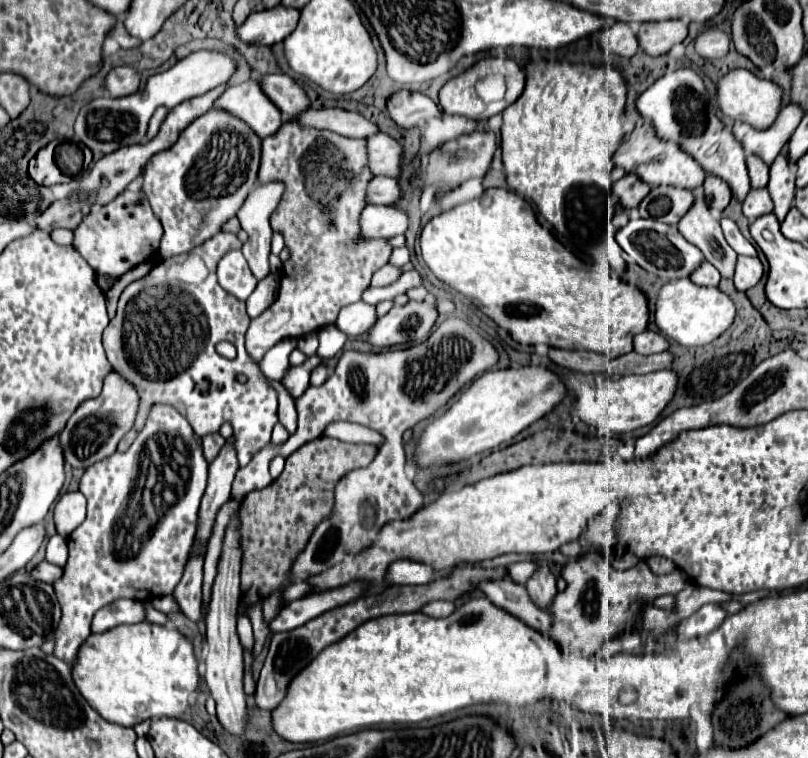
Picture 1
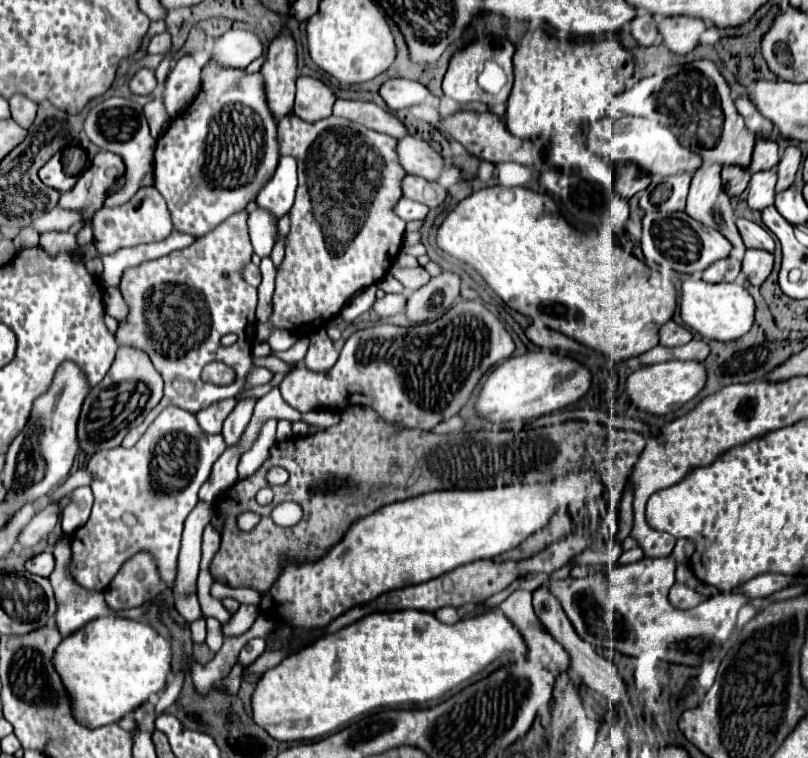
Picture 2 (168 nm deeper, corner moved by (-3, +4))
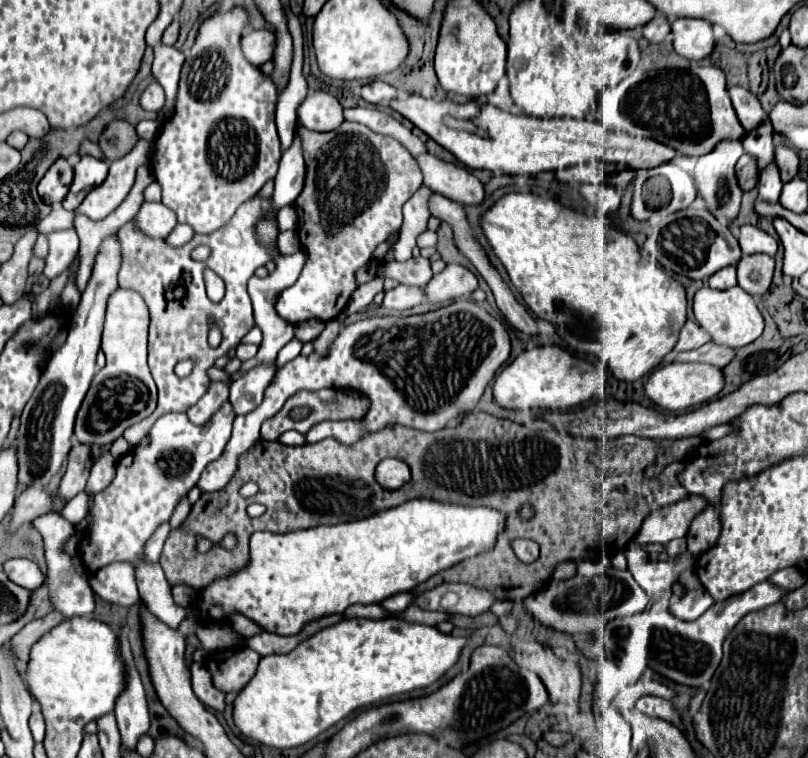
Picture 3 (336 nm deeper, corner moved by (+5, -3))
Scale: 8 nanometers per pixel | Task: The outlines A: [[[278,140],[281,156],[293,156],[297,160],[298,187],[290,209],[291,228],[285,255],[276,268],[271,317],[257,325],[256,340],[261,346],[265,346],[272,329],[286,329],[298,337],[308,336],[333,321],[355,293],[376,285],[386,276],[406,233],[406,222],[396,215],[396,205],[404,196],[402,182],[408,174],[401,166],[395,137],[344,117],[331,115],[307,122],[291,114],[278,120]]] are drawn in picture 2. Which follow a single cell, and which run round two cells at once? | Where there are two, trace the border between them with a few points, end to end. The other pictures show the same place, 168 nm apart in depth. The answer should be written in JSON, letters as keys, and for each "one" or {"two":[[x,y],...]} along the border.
{"A":"one"}

